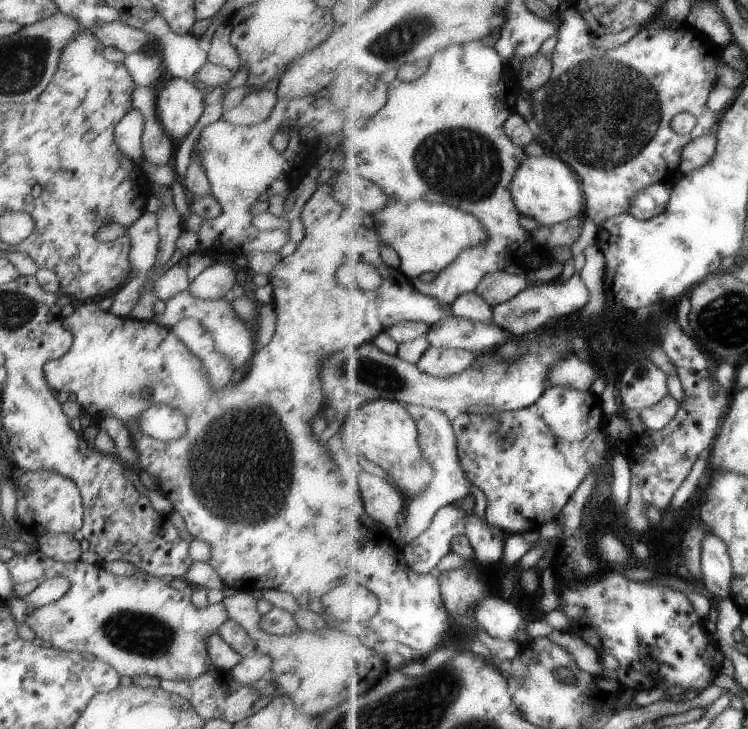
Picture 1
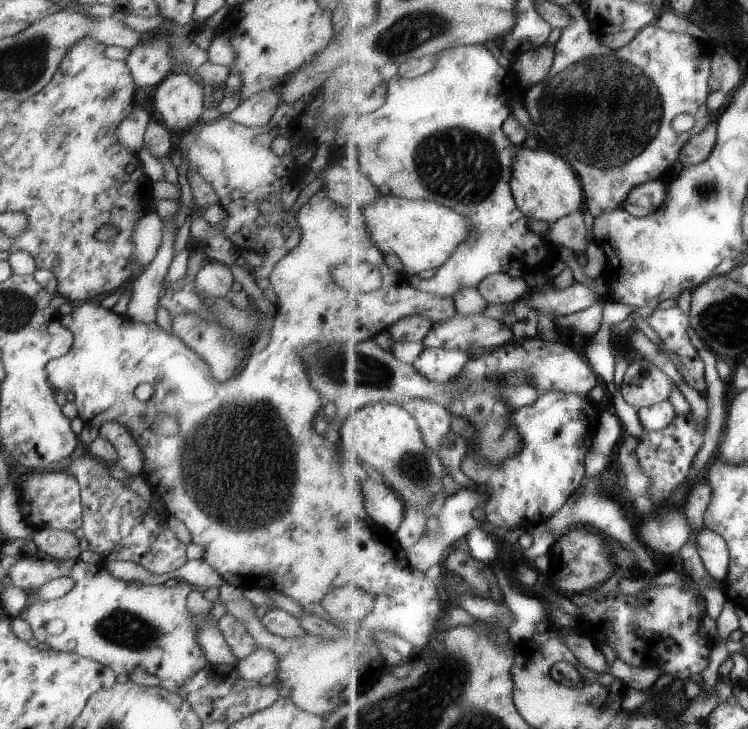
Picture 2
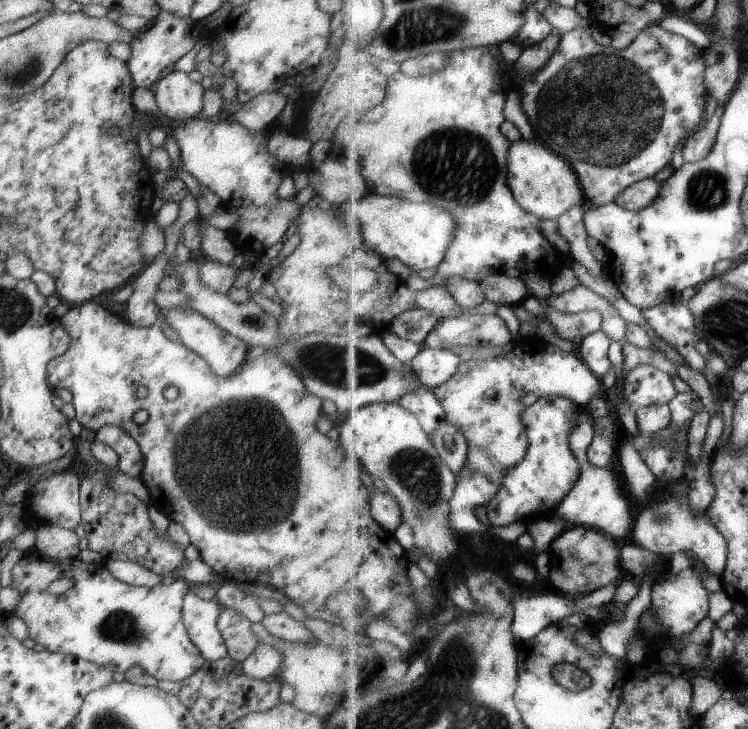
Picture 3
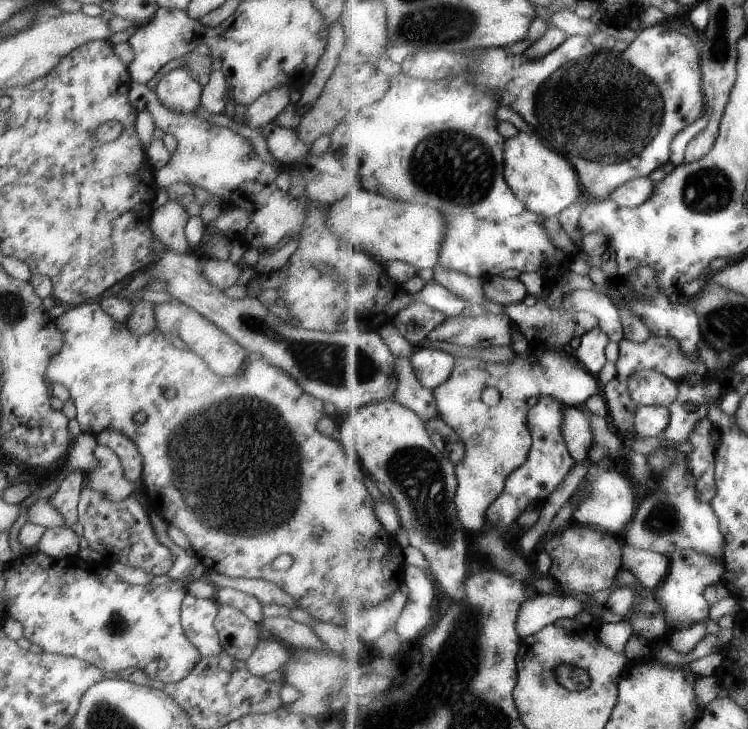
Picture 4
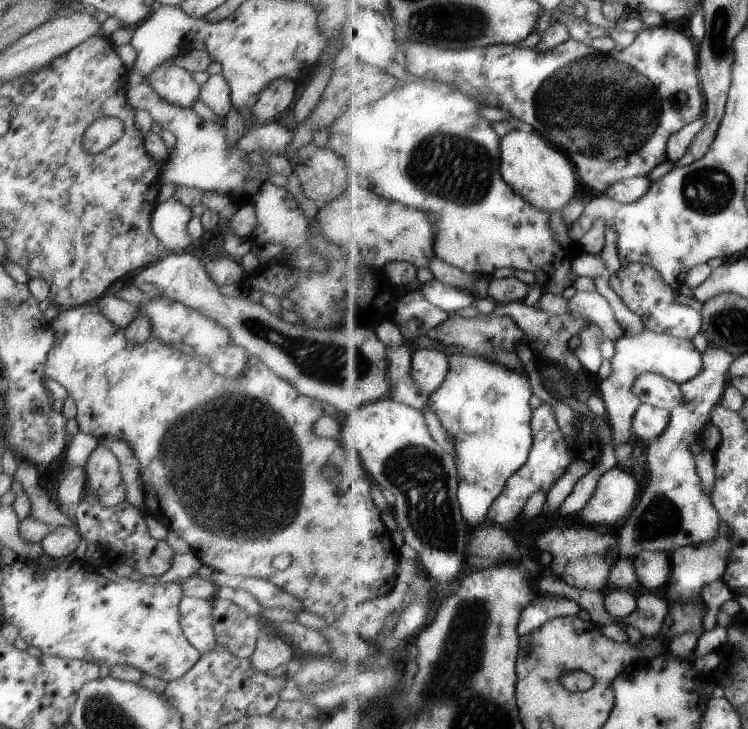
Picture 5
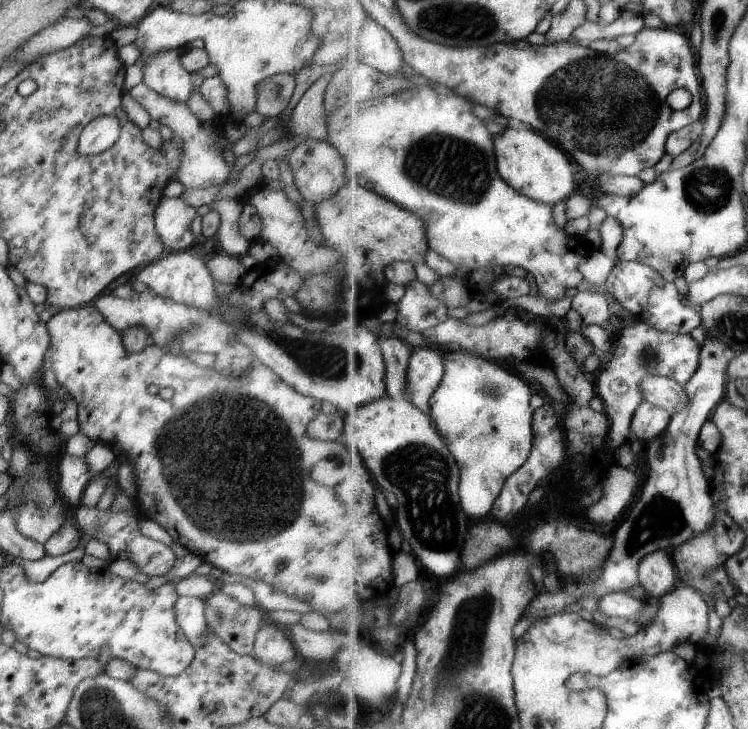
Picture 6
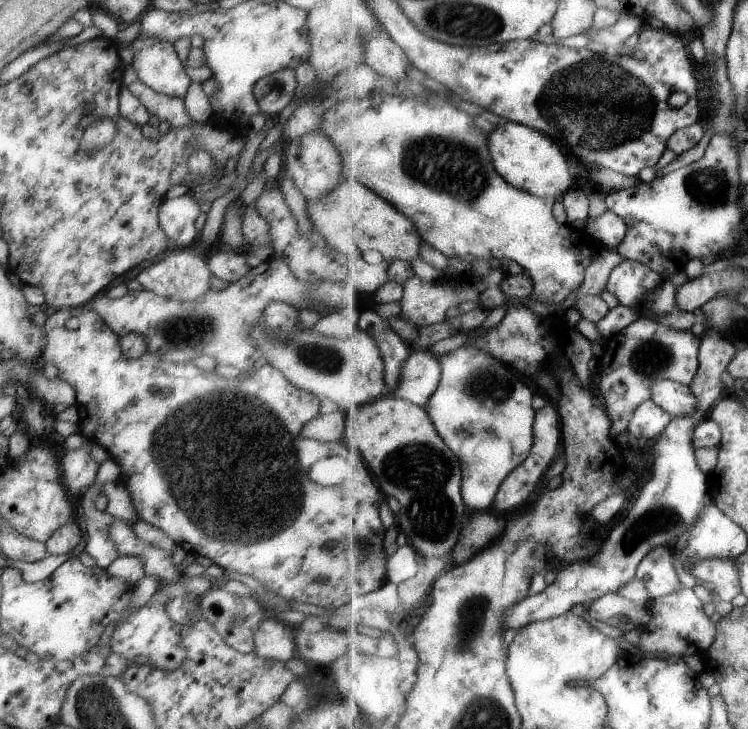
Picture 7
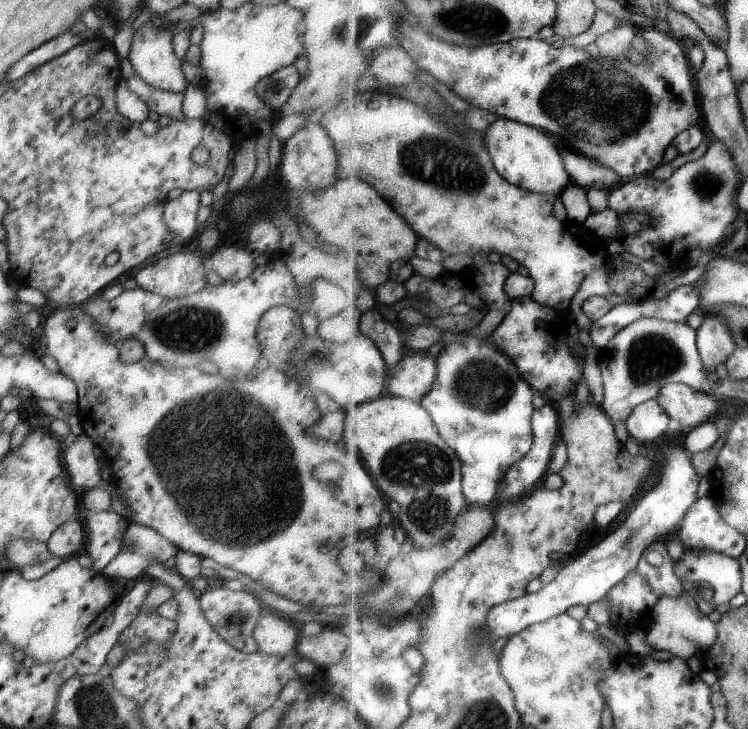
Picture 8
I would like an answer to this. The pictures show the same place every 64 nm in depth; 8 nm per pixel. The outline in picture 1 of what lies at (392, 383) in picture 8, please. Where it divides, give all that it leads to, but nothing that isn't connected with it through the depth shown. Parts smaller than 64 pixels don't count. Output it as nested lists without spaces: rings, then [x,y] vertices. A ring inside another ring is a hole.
[[[432,347],[419,360],[418,368],[432,376],[446,378],[468,370],[475,358],[473,352],[464,349]]]

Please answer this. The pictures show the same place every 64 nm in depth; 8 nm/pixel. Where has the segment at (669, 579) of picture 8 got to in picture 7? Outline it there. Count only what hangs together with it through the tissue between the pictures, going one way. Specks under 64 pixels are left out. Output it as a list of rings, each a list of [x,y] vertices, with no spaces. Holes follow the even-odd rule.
[[[665,545],[655,547],[644,556],[639,563],[636,576],[645,580],[647,588],[656,599],[677,592],[682,587],[675,568],[672,548]]]

